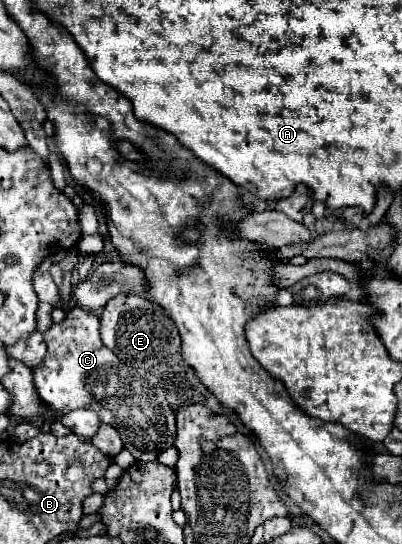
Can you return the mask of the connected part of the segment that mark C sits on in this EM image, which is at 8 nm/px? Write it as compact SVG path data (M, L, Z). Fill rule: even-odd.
M72 308L66 314L64 322L54 324L44 334L44 342L48 344L48 354L40 366L32 368L32 372L34 372L34 386L52 412L62 416L76 408L94 410L104 424L110 424L120 432L124 448L130 450L138 462L154 462L158 460L160 452L164 452L174 444L176 412L170 408L166 400L166 392L160 386L160 378L154 376L154 370L144 370L144 372L132 370L114 352L110 352L110 348L106 348L100 338L100 320L92 312L82 308Z

